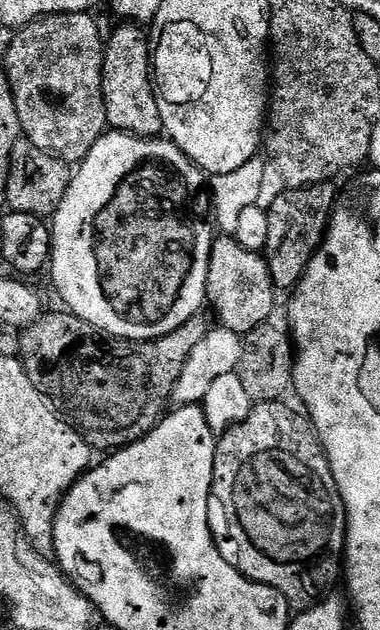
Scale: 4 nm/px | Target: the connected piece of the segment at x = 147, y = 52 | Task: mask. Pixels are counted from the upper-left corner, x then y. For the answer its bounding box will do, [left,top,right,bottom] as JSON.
[104,24,161,138]

